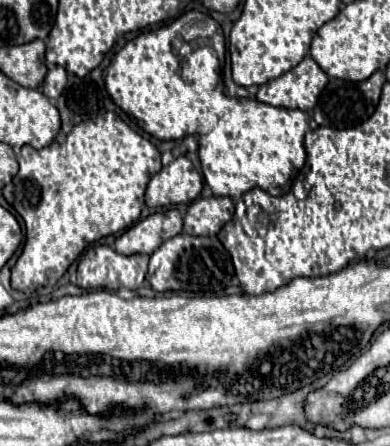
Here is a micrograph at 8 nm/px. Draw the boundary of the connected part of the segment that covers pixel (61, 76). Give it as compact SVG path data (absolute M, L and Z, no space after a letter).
M53 67L49 69L43 85L41 85L41 91L49 97L49 99L59 99L61 91L65 89L65 83L67 83L67 73L63 67Z

